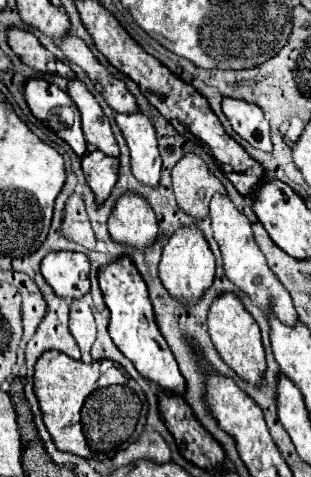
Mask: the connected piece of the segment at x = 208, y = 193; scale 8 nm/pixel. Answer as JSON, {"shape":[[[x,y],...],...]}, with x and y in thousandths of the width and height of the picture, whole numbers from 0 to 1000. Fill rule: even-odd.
{"shape":[[[627,323],[588,327],[563,344],[550,369],[569,432],[621,457],[666,457],[678,415],[691,407],[723,407],[723,390],[666,356],[666,344]]]}

